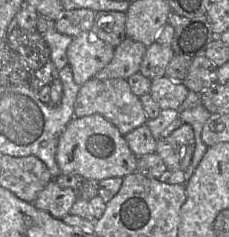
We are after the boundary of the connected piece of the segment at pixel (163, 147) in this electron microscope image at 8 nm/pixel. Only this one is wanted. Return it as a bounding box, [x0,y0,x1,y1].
[156,124,195,171]

